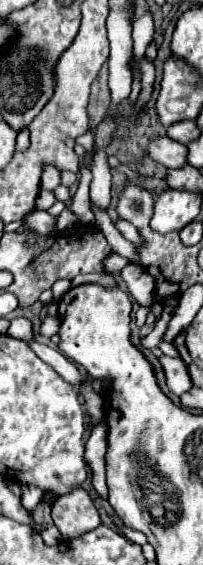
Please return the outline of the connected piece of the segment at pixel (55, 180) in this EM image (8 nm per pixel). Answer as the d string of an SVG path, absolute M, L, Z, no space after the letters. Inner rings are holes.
M54 165L42 167L42 189L56 189L60 185L60 171Z

